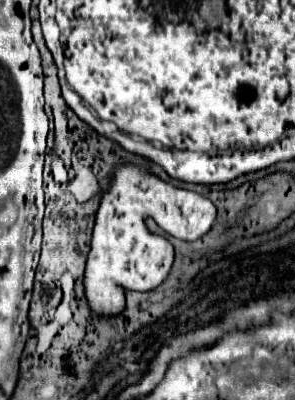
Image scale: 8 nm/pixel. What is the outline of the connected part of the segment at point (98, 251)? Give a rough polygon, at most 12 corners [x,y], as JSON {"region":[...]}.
{"region":[[117,166],[97,210],[85,268],[95,314],[117,316],[123,290],[167,278],[173,246],[149,232],[151,208],[201,208],[139,166]]}

